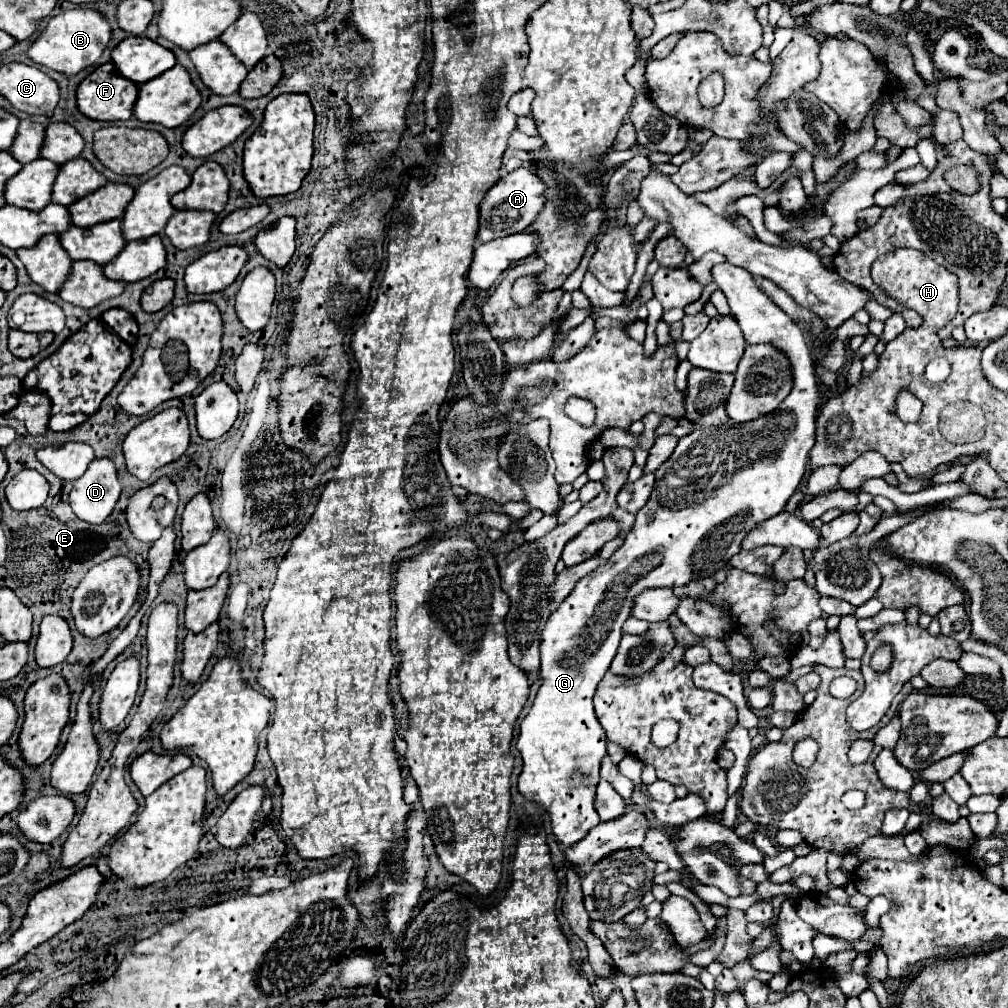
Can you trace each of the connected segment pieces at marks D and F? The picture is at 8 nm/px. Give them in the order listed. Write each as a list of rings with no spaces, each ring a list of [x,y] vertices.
[[[96,458],[88,470],[74,480],[70,506],[74,514],[88,524],[102,524],[114,510],[120,496],[120,480],[110,458]]]
[[[112,64],[98,66],[92,74],[88,74],[80,82],[80,86],[76,90],[78,110],[92,120],[104,120],[104,122],[128,120],[132,116],[132,108],[136,104],[136,98],[138,98],[138,86],[134,82],[130,82],[128,78],[120,76]]]

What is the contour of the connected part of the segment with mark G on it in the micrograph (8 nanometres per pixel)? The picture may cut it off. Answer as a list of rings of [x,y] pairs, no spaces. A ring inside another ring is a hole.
[[[728,262],[716,264],[714,284],[718,284],[718,288],[726,294],[732,314],[740,324],[746,342],[772,344],[790,358],[790,366],[794,370],[794,386],[788,398],[782,402],[782,406],[778,406],[778,410],[758,420],[736,424],[728,430],[696,430],[680,438],[674,454],[656,470],[656,484],[652,496],[646,502],[646,506],[638,510],[636,522],[626,534],[624,544],[610,556],[610,560],[600,564],[592,574],[584,576],[568,594],[568,598],[550,614],[540,638],[542,686],[536,694],[530,714],[520,724],[520,736],[516,742],[516,748],[520,750],[524,760],[524,770],[518,778],[518,790],[520,794],[524,794],[524,798],[532,800],[548,812],[552,832],[556,840],[564,846],[580,842],[600,822],[594,810],[594,790],[598,786],[600,762],[606,754],[606,734],[594,714],[592,696],[596,692],[598,682],[608,672],[610,662],[618,650],[622,638],[622,624],[632,612],[634,598],[642,594],[642,590],[686,586],[692,580],[714,576],[720,568],[724,568],[730,562],[730,558],[740,552],[740,542],[752,530],[752,526],[784,510],[788,498],[796,492],[796,488],[802,482],[809,460],[808,455],[814,446],[816,418],[818,408],[822,406],[822,392],[820,382],[814,374],[814,356],[810,346],[806,344],[804,332],[756,286],[752,274],[744,268],[732,266]],[[576,652],[582,654],[582,662],[576,662]]]

